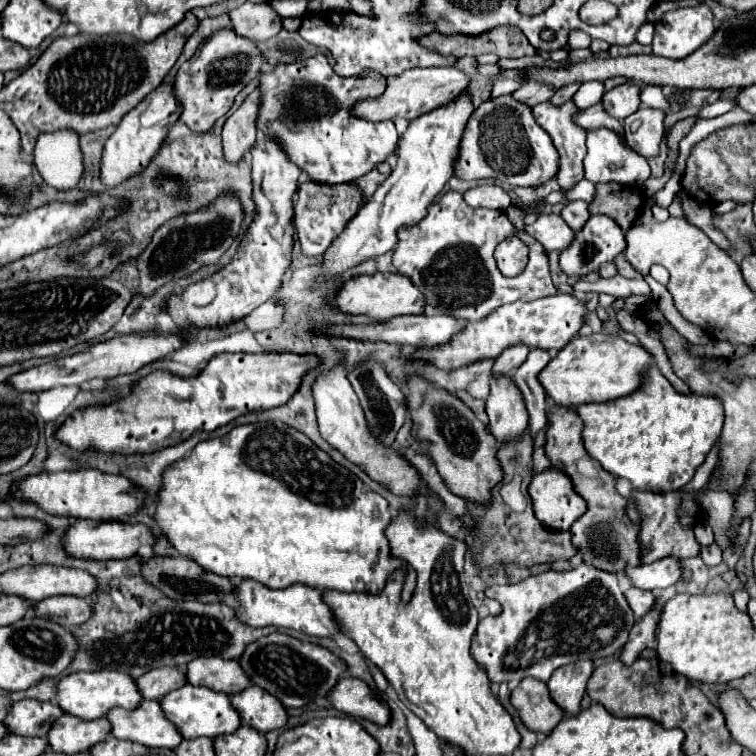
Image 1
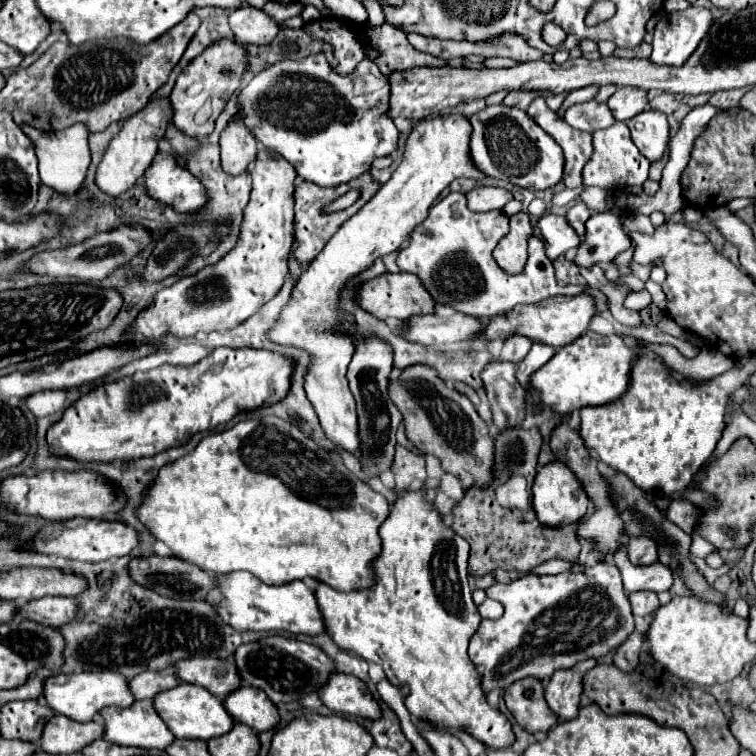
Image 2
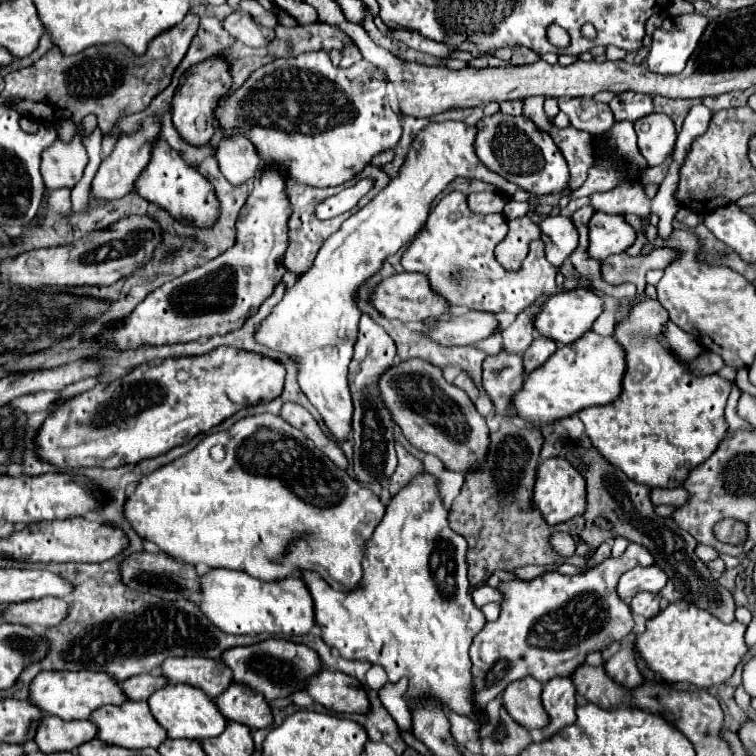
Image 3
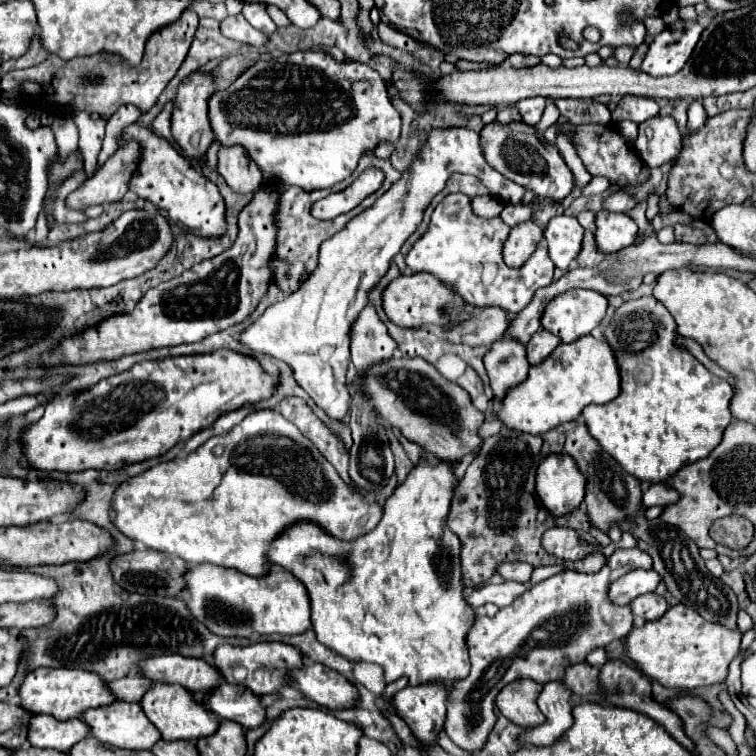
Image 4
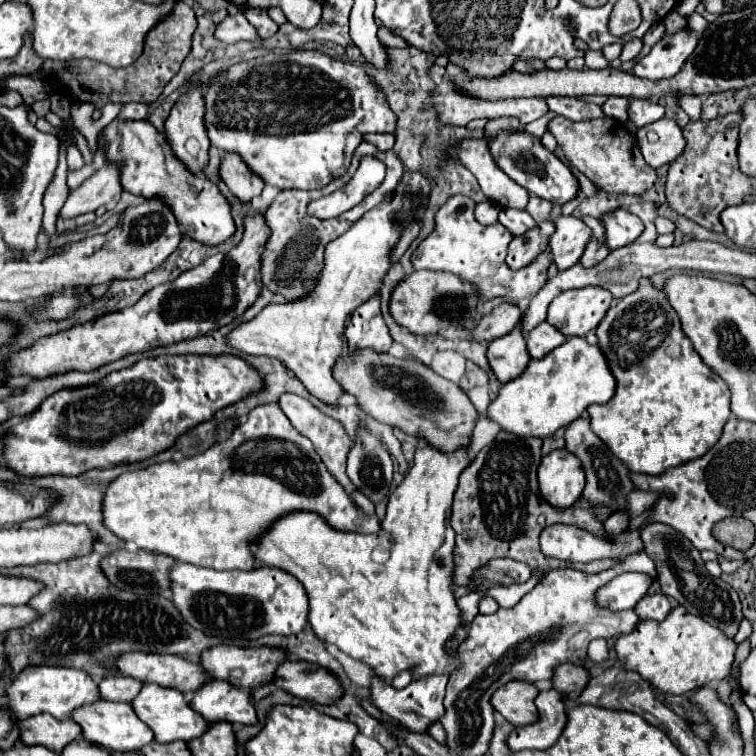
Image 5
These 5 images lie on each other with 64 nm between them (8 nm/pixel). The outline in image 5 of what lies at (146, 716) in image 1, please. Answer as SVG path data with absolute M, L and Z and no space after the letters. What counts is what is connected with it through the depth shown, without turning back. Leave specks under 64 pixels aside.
M100 700L96 704L88 704L84 708L78 708L72 714L72 720L76 720L82 726L82 736L88 738L88 742L98 744L108 750L118 750L118 752L128 752L128 750L140 750L142 746L150 744L154 740L154 732L150 730L148 724L144 724L132 704L120 704L120 702L108 702Z

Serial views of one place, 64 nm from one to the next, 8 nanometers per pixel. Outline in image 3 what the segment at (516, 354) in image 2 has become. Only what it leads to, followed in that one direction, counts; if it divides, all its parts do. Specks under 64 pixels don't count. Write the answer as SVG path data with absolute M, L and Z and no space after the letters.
M532 304L532 308L526 308L524 312L520 312L520 316L516 316L516 320L502 332L504 352L524 354L528 350L528 346L536 338L534 328L532 328L532 316L536 316L538 310L540 310L540 304Z

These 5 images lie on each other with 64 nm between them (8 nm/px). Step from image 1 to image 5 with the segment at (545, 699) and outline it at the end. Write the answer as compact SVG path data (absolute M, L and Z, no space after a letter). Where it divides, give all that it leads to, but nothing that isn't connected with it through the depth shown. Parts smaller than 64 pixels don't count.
M512 680L494 692L490 702L512 726L520 728L538 722L538 710L534 706L536 696L538 688L532 682Z

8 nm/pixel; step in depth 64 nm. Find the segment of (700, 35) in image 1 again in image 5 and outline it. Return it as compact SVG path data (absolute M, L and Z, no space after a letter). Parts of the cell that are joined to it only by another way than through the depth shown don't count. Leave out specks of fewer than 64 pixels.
M682 28L674 34L664 34L660 42L656 42L648 56L644 56L632 70L632 74L648 80L670 78L684 66L686 58L694 52L698 38L694 30Z

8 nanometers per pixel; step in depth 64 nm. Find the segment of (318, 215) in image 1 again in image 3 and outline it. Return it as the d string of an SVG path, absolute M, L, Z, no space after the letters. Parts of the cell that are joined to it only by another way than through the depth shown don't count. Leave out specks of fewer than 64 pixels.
M378 168L378 172L374 172L374 174L368 174L368 178L374 182L374 186L372 186L372 190L350 210L350 212L346 212L346 214L340 214L340 216L336 216L336 218L330 218L330 220L318 220L316 218L316 214L314 214L314 210L316 210L316 206L322 202L322 200L326 200L326 198L330 198L330 196L334 196L334 194L338 194L338 192L342 192L344 188L348 188L348 186L354 186L356 182L358 182L358 178L352 178L350 182L346 182L346 184L340 184L340 186L336 186L336 188L312 188L312 186L304 186L304 184L296 184L296 182L290 182L288 184L288 200L290 200L290 206L292 206L292 216L290 216L290 220L288 220L288 252L284 254L284 266L286 266L286 270L290 272L290 274L294 274L296 278L300 276L300 274L304 274L310 266L312 266L312 260L316 258L316 252L320 250L320 246L322 246L322 242L326 240L326 238L330 238L338 228L340 228L340 224L348 218L348 216L352 216L352 214L356 214L362 206L366 206L386 184L388 184L388 176Z

